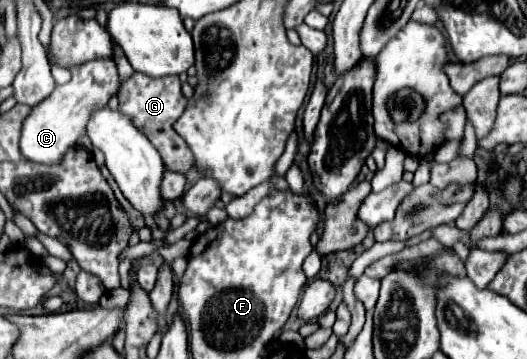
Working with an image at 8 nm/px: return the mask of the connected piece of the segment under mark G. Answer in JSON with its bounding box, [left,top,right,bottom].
[118,73,194,173]

